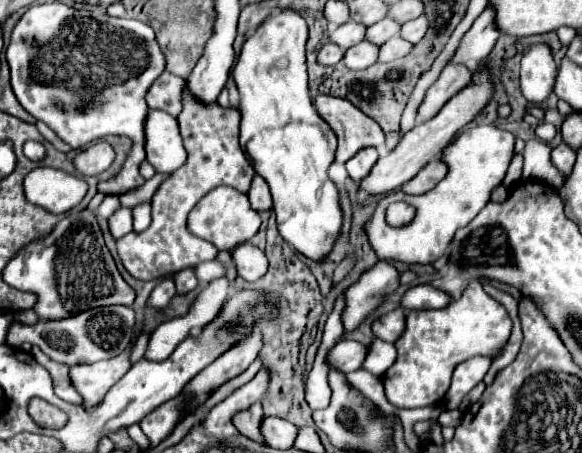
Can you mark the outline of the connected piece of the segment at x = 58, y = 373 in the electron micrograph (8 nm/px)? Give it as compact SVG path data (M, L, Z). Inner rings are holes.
M32 347L32 355L34 359L48 369L48 373L52 375L52 381L54 381L54 393L64 399L64 401L70 401L74 405L82 405L82 397L78 395L78 391L74 389L72 381L70 381L70 375L68 375L68 365L62 365L58 361L52 361L48 355L44 355L38 347Z

